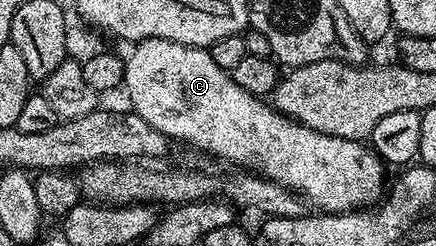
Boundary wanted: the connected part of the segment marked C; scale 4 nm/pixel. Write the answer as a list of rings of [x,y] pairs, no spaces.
[[[149,38],[134,45],[131,57],[126,57],[123,66],[122,87],[127,88],[131,99],[130,111],[136,112],[153,130],[165,134],[172,141],[184,140],[211,156],[220,156],[231,164],[244,164],[244,169],[254,170],[267,180],[298,192],[312,209],[325,212],[353,212],[374,205],[384,195],[383,168],[380,160],[366,143],[349,138],[337,138],[321,134],[289,116],[282,116],[266,99],[241,90],[233,82],[230,72],[221,70],[213,62],[206,48],[194,48],[172,40]]]

